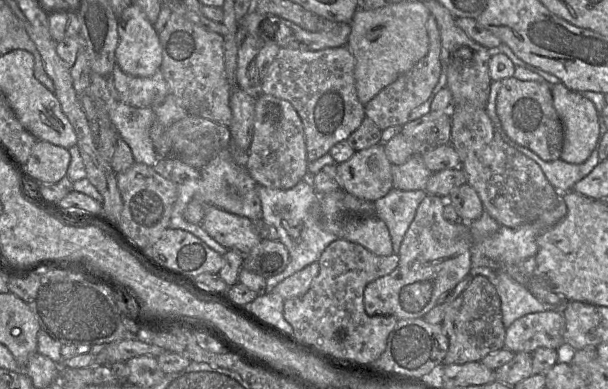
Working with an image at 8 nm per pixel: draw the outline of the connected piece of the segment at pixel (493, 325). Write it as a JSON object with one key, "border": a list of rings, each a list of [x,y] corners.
{"border":[[[483,275],[474,276],[467,288],[447,306],[441,325],[449,340],[448,351],[442,365],[481,361],[490,353],[504,348],[506,328],[502,321],[500,298],[495,286]]]}

